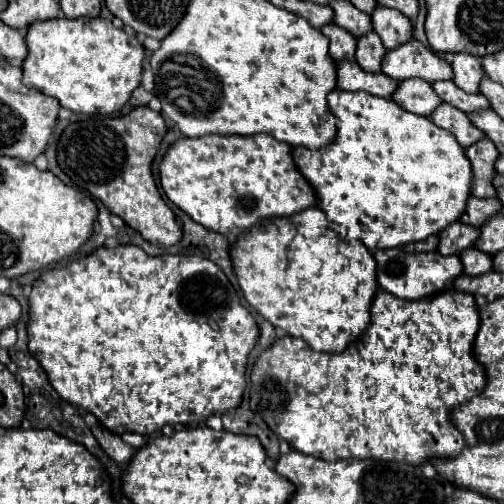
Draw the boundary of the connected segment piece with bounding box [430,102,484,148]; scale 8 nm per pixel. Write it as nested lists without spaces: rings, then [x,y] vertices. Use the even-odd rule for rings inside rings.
[[[442,102],[442,104],[430,114],[430,120],[432,120],[436,126],[452,132],[462,148],[468,148],[470,144],[476,144],[476,140],[484,138],[484,134],[480,134],[480,130],[476,130],[476,128],[472,126],[468,114],[460,112],[460,110],[454,108],[452,104],[444,104],[444,102]]]

